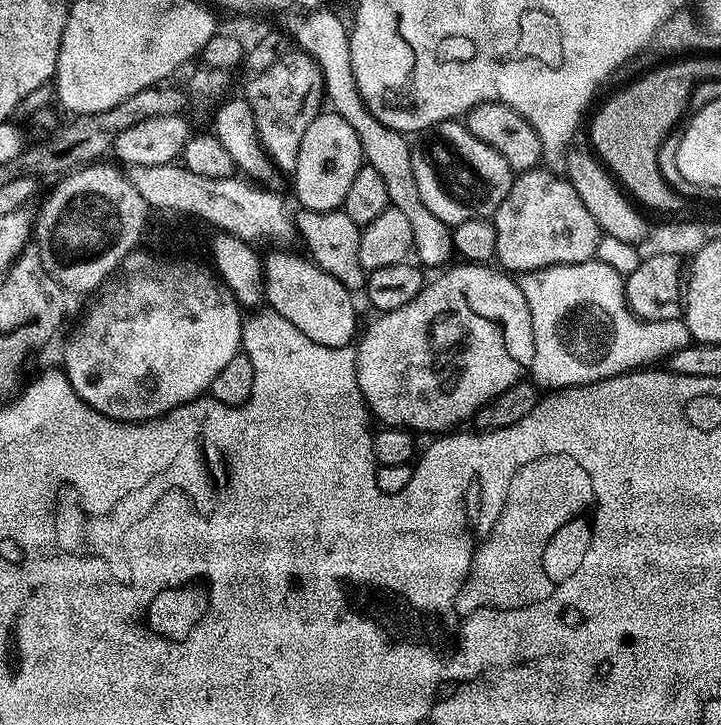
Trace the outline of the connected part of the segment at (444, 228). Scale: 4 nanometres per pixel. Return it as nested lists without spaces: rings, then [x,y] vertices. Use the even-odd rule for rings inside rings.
[[[312,12],[296,28],[296,40],[300,43],[297,45],[316,59],[316,64],[324,71],[324,90],[331,111],[346,118],[346,122],[354,126],[354,134],[358,134],[358,142],[362,142],[362,154],[366,163],[374,166],[374,170],[378,170],[378,175],[386,181],[389,205],[402,210],[402,215],[410,221],[410,231],[414,234],[412,246],[415,259],[425,269],[443,269],[449,263],[447,260],[453,259],[454,256],[452,228],[444,224],[442,218],[430,214],[430,210],[426,210],[426,202],[422,202],[422,194],[418,194],[418,182],[414,182],[409,137],[405,133],[395,132],[390,126],[378,122],[378,118],[370,114],[364,100],[360,97],[350,62],[349,35],[349,25],[343,24],[332,12]]]

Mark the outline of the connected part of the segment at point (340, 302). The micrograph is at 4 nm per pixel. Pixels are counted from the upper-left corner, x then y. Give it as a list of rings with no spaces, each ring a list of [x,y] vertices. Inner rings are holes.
[[[272,252],[268,257],[263,257],[263,299],[266,304],[268,300],[267,307],[282,314],[286,322],[298,326],[298,330],[302,330],[306,338],[318,342],[318,346],[349,347],[358,336],[353,293],[346,286],[342,286],[338,278],[330,278],[330,274],[313,264],[311,259],[300,256],[295,256],[292,252]]]

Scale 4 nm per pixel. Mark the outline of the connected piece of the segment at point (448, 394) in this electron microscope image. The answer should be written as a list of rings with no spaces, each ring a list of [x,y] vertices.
[[[467,262],[457,265],[441,271],[433,284],[425,283],[418,298],[406,302],[406,306],[377,315],[355,345],[358,386],[369,413],[375,419],[377,416],[381,425],[407,428],[413,434],[444,434],[459,429],[463,425],[460,423],[471,421],[490,398],[498,398],[502,390],[510,390],[531,373],[534,330],[519,283],[496,266]]]

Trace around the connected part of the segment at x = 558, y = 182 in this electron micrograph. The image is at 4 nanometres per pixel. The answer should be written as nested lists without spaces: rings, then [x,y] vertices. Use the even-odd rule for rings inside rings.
[[[537,166],[528,172],[521,172],[510,186],[510,194],[502,198],[494,217],[496,225],[496,260],[499,267],[508,274],[523,274],[539,268],[549,268],[552,264],[577,264],[595,257],[602,235],[594,214],[582,206],[578,190],[563,175],[555,176],[552,170]]]

